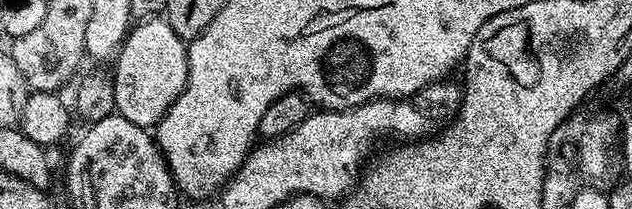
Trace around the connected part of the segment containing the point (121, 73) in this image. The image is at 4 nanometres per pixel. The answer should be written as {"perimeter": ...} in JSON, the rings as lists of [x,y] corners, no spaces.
{"perimeter":[[[148,18],[140,20],[127,33],[118,56],[113,61],[113,79],[115,82],[115,110],[118,115],[129,118],[139,128],[148,130],[158,125],[159,119],[167,113],[187,84],[187,49],[188,45],[167,24],[163,18]]]}

